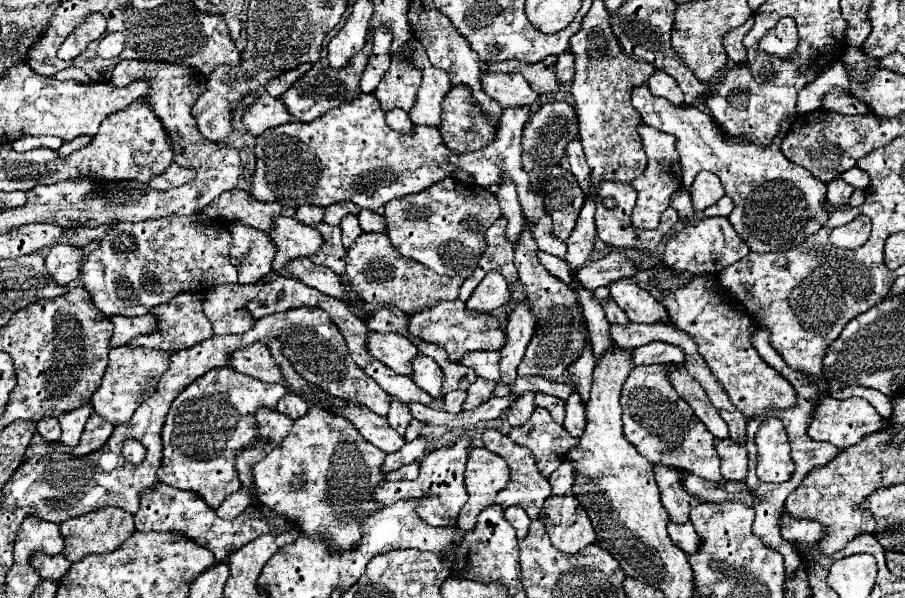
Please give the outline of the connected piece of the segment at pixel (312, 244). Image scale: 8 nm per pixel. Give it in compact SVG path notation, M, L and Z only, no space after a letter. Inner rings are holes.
M286 216L274 218L268 238L276 248L276 256L272 260L272 272L276 274L282 272L284 262L292 258L310 256L322 246L322 236L312 226L304 226L302 222L296 222L294 218Z

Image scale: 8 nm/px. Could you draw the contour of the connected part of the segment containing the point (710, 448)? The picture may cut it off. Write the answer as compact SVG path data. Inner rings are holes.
M650 364L634 366L626 378L620 394L620 404L624 408L624 438L652 464L664 462L676 466L684 472L696 474L710 482L722 482L720 458L714 448L714 436L696 418L690 406L676 394L666 374L674 368L672 364Z

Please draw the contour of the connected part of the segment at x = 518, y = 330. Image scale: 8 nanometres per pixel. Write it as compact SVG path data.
M520 302L508 316L506 322L506 344L500 350L500 374L502 374L502 388L510 384L517 377L517 368L524 358L526 346L530 344L536 332L536 316L532 314L526 302Z

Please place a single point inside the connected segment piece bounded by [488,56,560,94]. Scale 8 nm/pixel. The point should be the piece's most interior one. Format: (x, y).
(540, 76)

